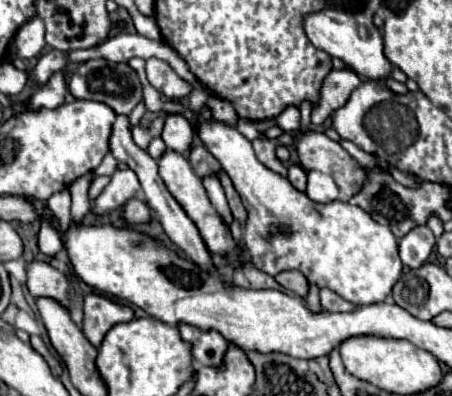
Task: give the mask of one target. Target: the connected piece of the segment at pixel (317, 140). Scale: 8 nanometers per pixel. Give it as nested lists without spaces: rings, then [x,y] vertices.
[[[308,130],[298,134],[296,152],[306,172],[320,170],[324,174],[330,174],[344,198],[350,198],[366,180],[364,168],[324,132]]]

